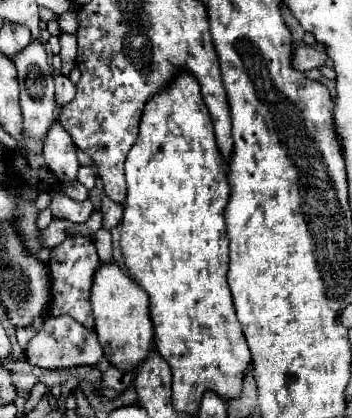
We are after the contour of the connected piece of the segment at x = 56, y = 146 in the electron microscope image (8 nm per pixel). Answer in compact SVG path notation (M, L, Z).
M54 120L54 126L50 126L50 134L46 134L44 142L44 158L48 166L54 170L54 174L60 178L60 188L64 194L68 194L72 200L86 200L88 190L76 180L78 172L78 158L76 158L76 146L70 134L66 134L66 128Z

